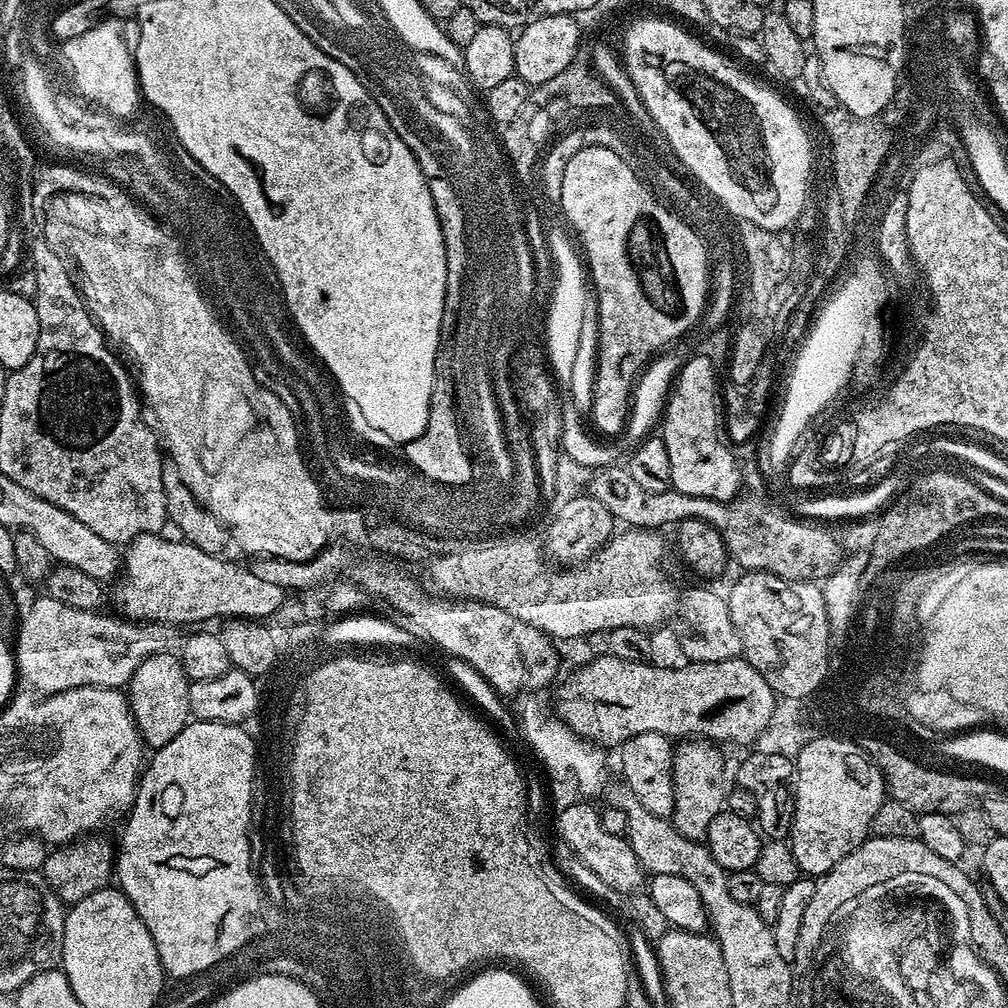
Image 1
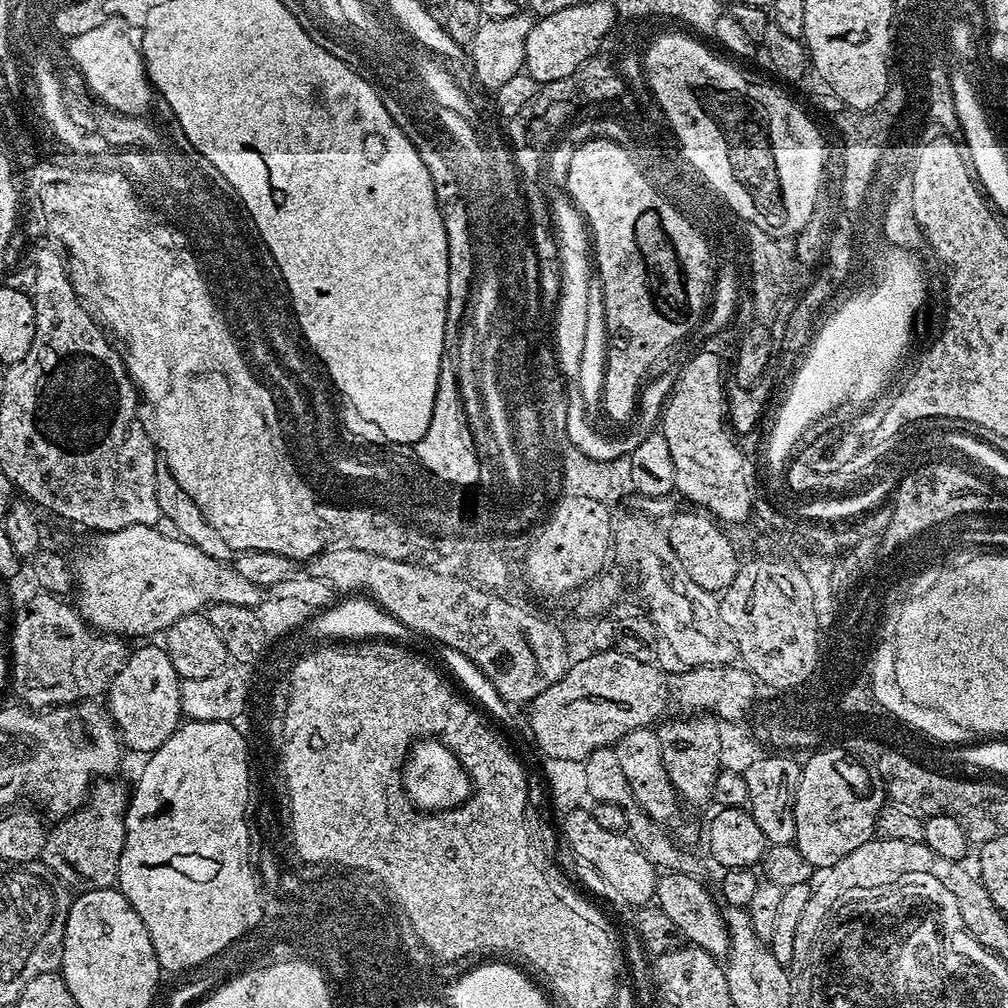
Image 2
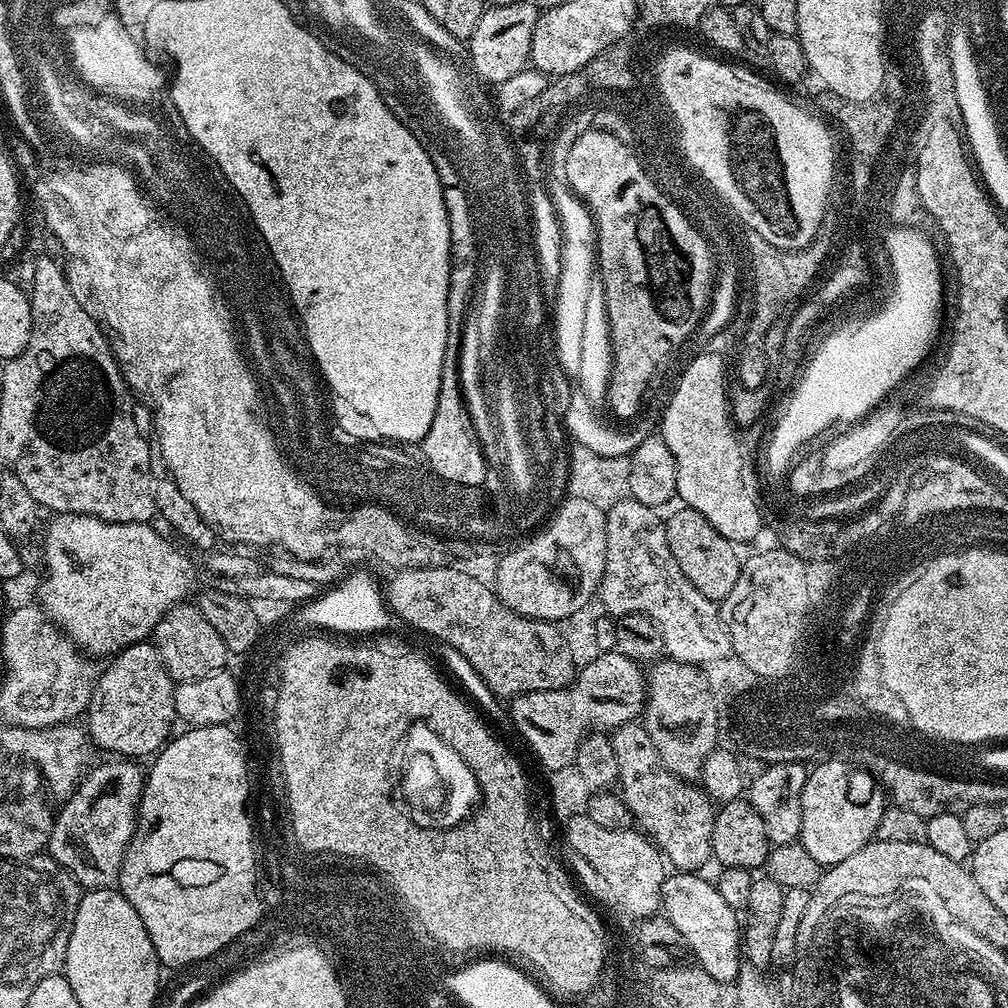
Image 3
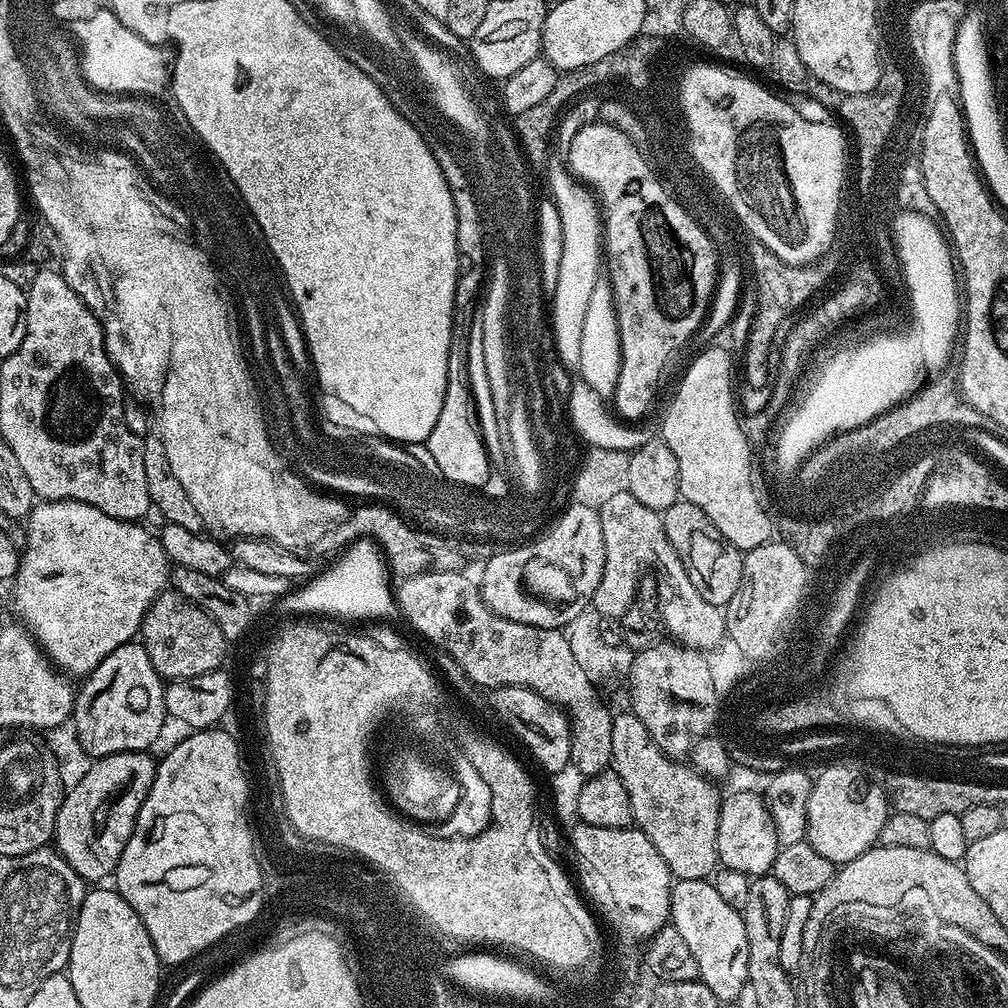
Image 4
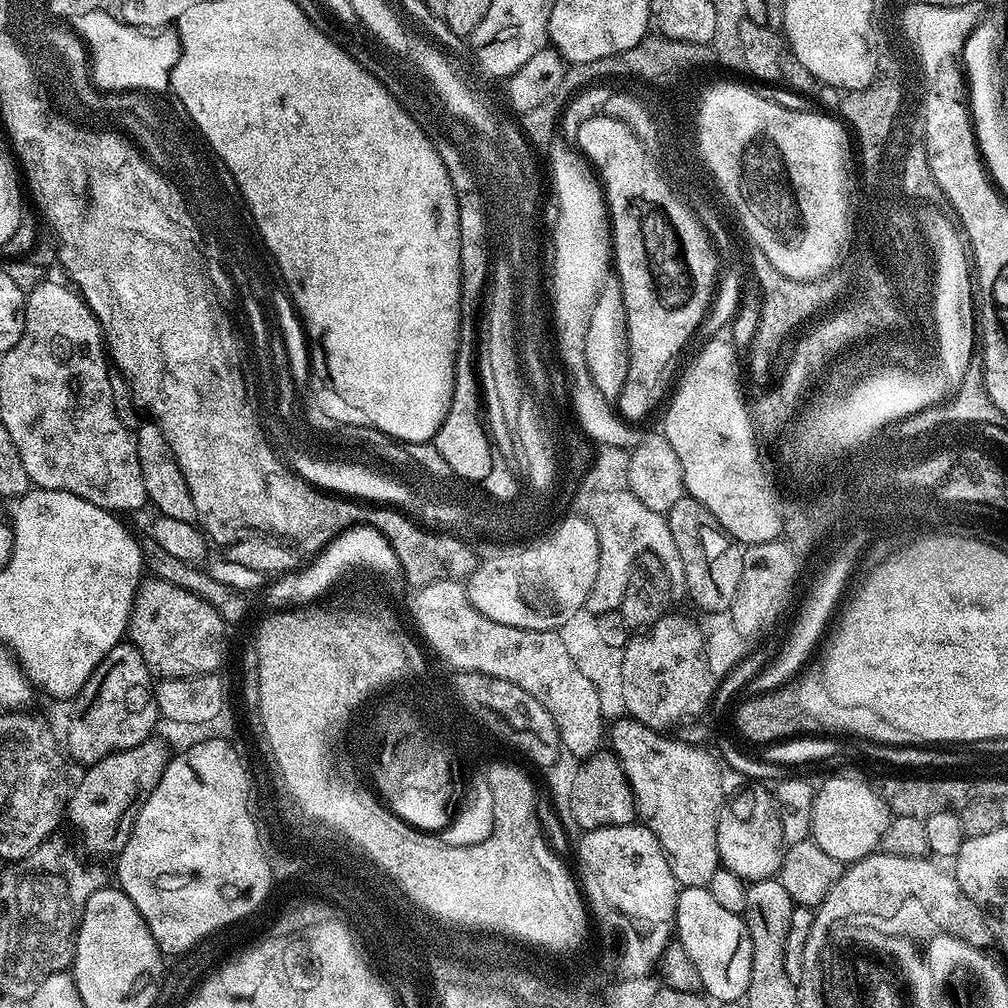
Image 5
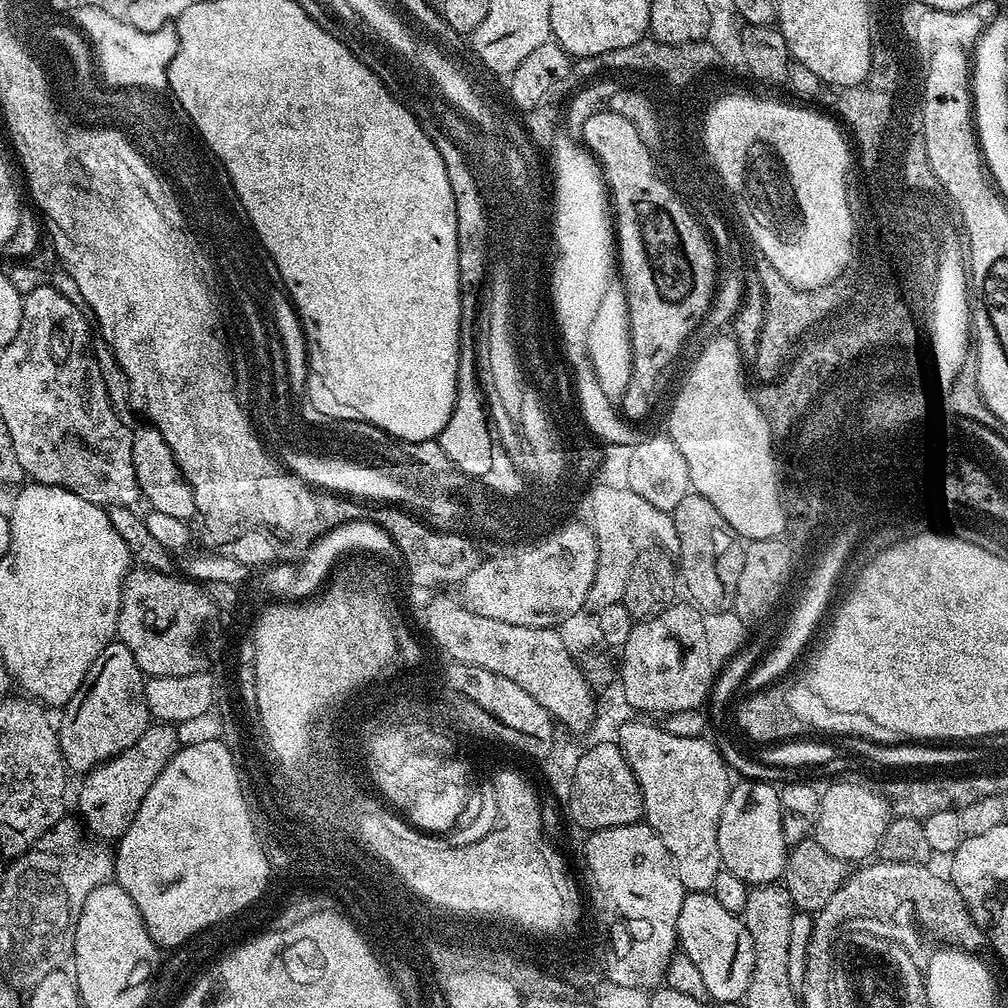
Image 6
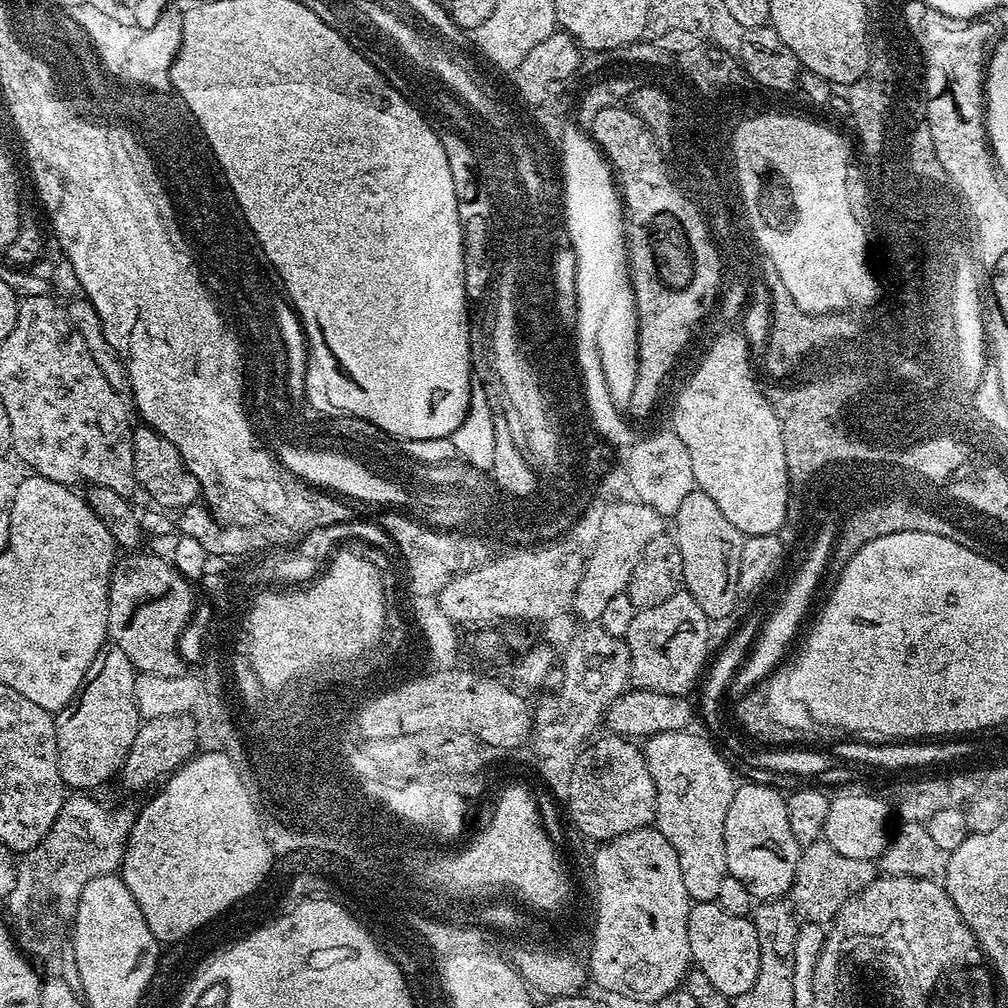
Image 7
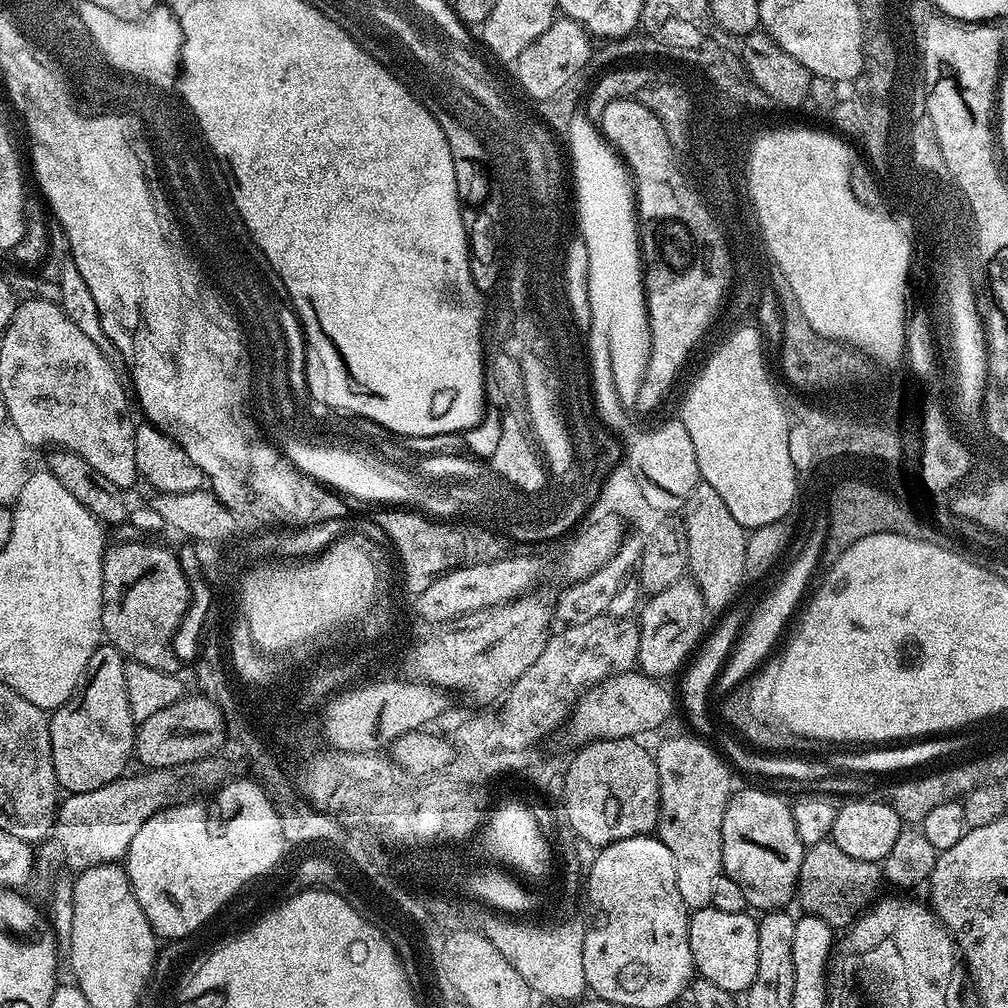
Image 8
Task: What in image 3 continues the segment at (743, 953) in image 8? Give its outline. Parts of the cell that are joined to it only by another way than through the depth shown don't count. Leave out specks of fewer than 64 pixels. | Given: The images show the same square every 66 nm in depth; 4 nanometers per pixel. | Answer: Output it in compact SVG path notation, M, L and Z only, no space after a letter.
M679 870L665 875L660 888L662 916L674 926L674 930L678 930L678 934L682 934L687 951L696 955L693 956L695 963L721 986L728 986L740 975L742 967L742 924L738 914L726 906L722 894L718 894L715 883L702 877Z

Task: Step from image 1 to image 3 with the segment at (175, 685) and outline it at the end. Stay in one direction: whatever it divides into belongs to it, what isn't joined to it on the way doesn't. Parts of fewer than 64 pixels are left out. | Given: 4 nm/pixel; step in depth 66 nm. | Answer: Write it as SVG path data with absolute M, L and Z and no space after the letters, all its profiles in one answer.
M141 642L115 653L107 661L108 669L101 671L96 678L96 689L88 703L86 713L86 731L97 749L105 748L120 758L151 757L168 743L173 735L172 723L177 723L178 717L174 710L174 681L172 675L164 669L160 661L160 652L155 643Z

